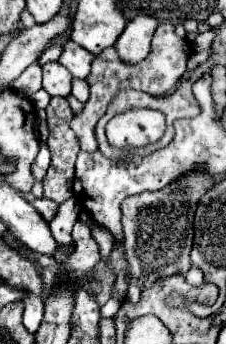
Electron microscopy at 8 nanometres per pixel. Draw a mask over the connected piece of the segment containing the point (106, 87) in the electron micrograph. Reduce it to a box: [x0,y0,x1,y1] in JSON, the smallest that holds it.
[71,22,193,153]

